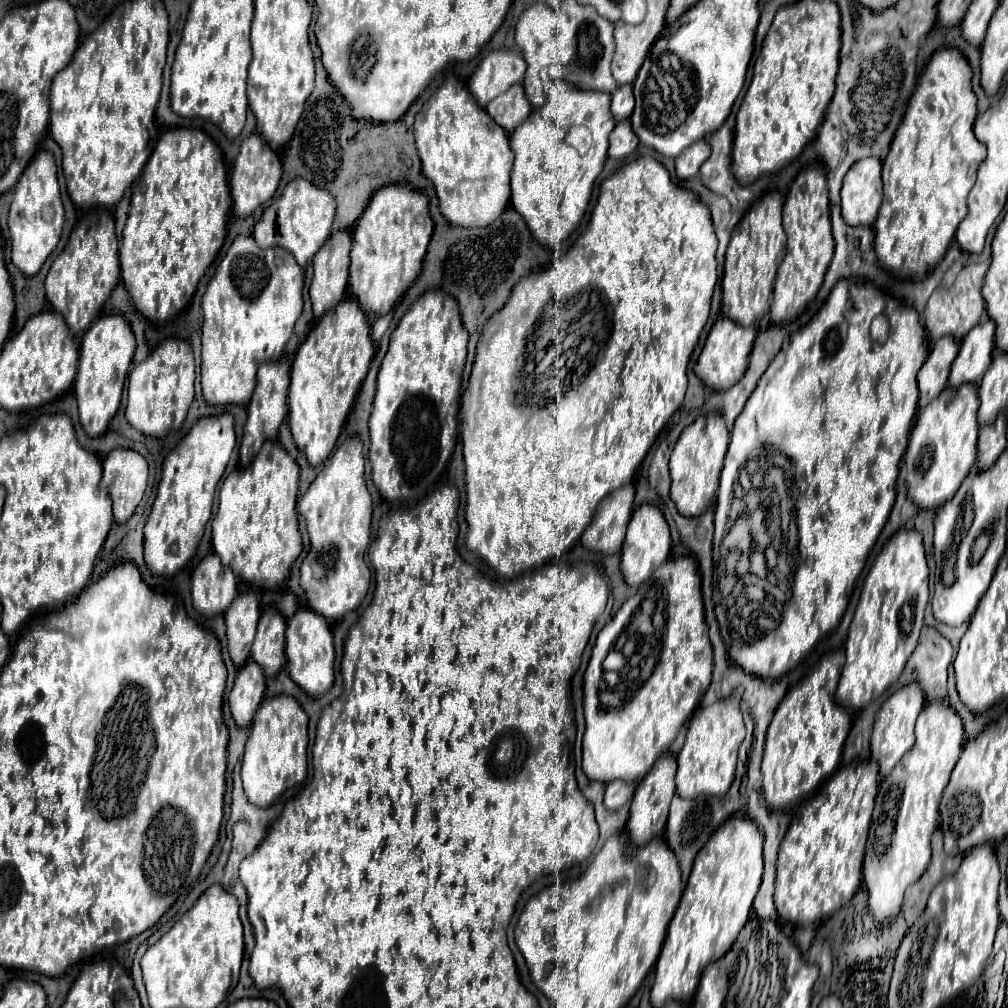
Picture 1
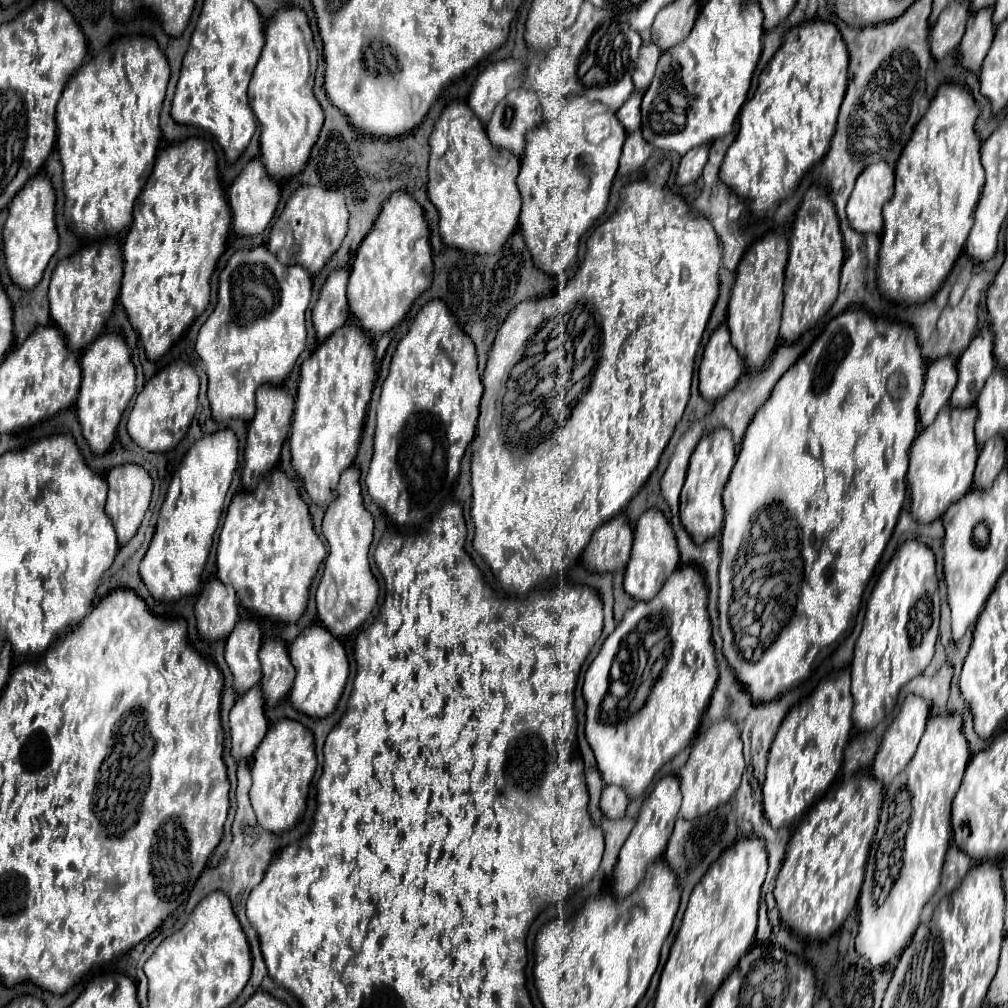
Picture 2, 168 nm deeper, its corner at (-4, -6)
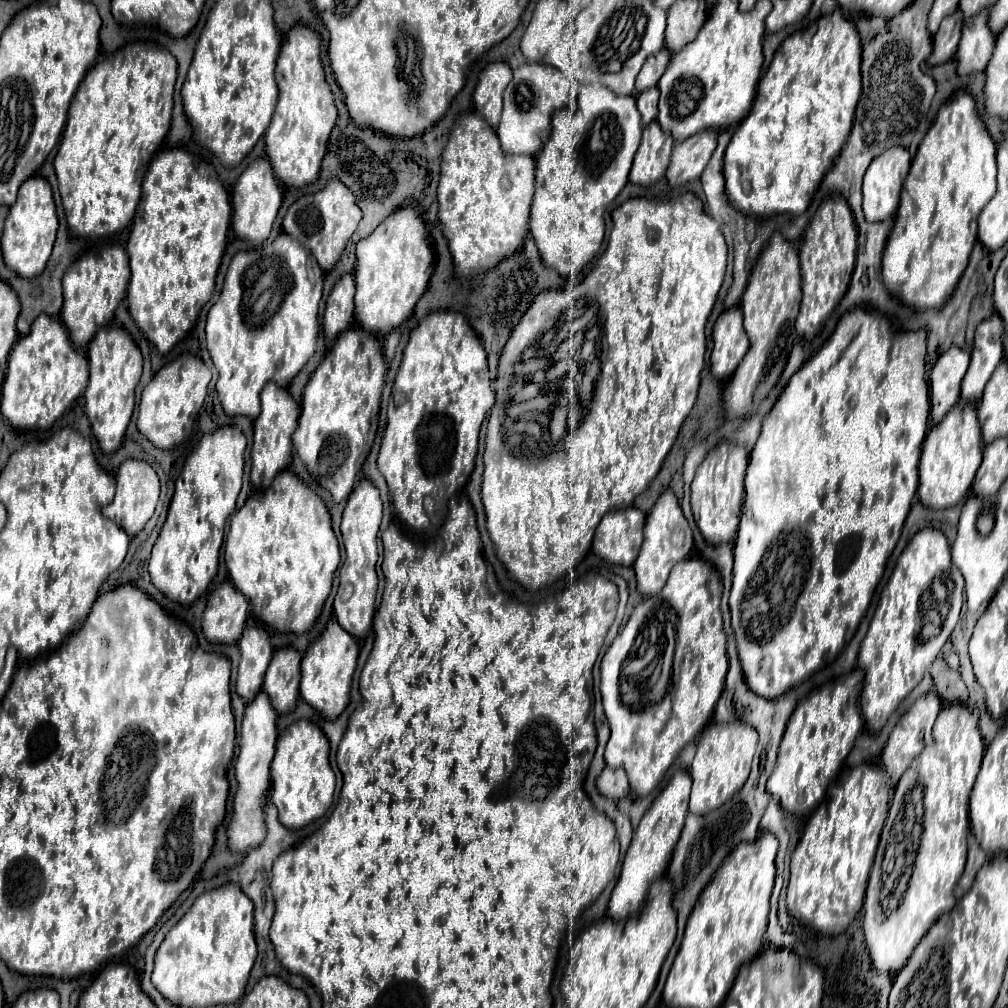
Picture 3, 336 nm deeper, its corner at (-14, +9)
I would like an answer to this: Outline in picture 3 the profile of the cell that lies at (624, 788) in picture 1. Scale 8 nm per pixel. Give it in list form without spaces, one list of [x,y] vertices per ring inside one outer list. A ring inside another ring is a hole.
[[[606,766],[596,784],[598,784],[600,794],[604,794],[616,802],[630,796],[630,784],[628,784],[624,768],[608,768]]]

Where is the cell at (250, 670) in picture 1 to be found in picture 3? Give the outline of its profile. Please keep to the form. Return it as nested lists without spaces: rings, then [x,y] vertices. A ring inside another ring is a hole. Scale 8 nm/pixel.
[[[260,690],[260,696],[252,700],[246,706],[242,728],[240,728],[240,752],[236,758],[236,780],[238,780],[238,796],[234,802],[234,818],[228,826],[228,838],[230,848],[236,852],[248,852],[256,844],[264,840],[264,814],[260,812],[262,800],[266,798],[266,792],[270,788],[270,762],[274,758],[274,746],[278,738],[276,730],[276,712],[266,696],[266,692]]]

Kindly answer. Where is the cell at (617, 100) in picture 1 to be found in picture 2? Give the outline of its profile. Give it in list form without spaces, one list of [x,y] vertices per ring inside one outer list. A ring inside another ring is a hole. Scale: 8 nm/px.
[[[634,91],[632,95],[630,95],[630,99],[618,109],[618,119],[620,119],[620,123],[624,125],[624,129],[628,131],[628,133],[634,133],[634,131],[638,131],[640,129],[640,103],[642,103],[642,95],[644,93],[640,93],[640,91]]]

